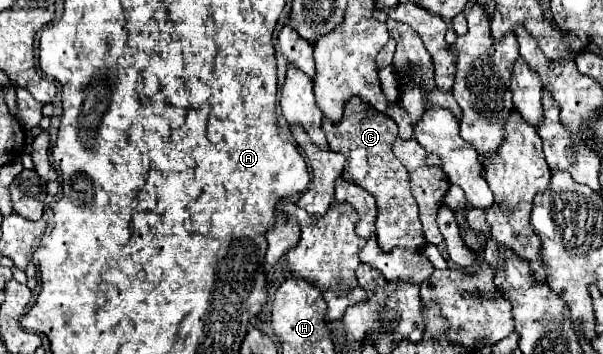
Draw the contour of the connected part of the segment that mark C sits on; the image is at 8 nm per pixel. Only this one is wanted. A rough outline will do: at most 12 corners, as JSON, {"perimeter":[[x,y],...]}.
{"perimeter":[[351,99],[323,119],[343,179],[377,201],[381,251],[423,247],[397,123]]}

